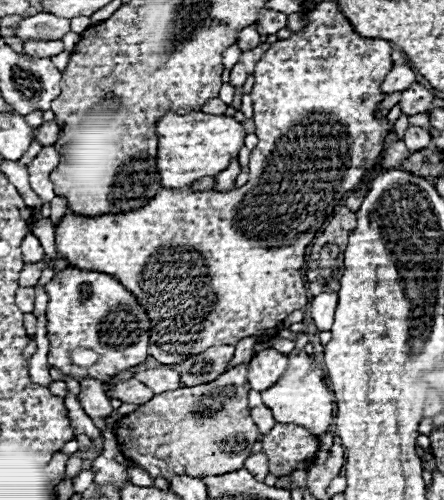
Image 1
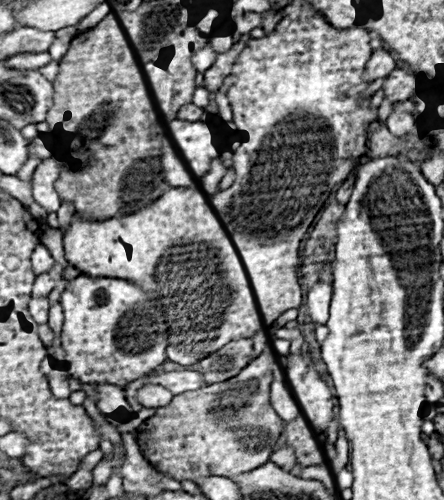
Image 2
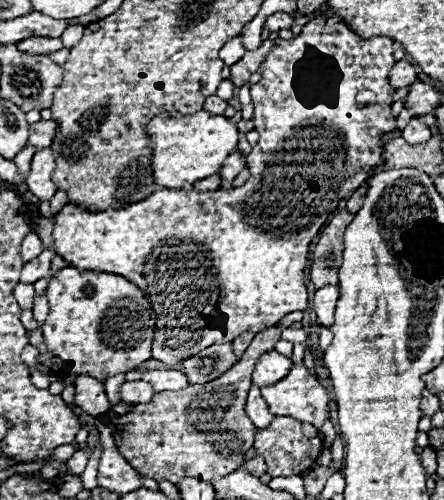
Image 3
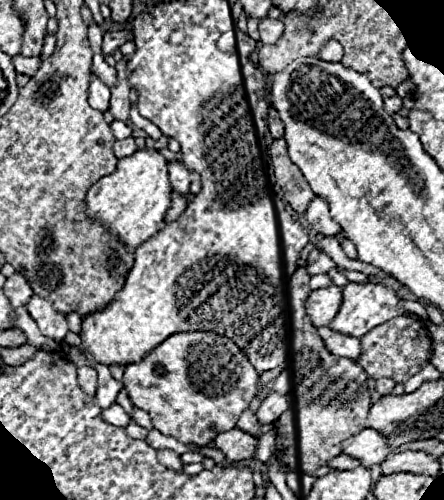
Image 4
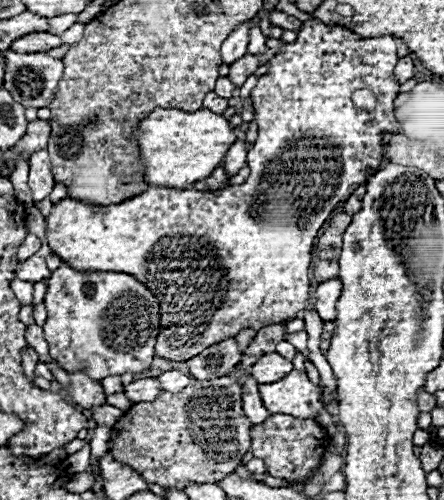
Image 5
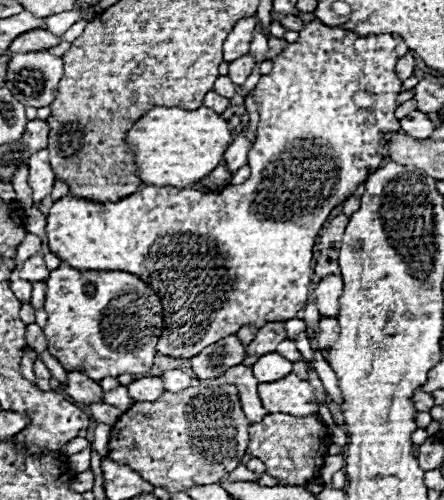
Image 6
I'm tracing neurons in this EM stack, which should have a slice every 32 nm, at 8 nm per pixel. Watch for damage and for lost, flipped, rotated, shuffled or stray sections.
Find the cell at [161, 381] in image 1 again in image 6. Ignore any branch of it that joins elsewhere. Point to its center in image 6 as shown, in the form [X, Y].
[175, 381]

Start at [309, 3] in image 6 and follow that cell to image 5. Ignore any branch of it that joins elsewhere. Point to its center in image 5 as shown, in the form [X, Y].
[310, 2]

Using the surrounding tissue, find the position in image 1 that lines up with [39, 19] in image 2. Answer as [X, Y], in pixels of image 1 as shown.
[55, 6]

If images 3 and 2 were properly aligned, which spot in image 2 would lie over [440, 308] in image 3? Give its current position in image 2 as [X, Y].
[436, 293]

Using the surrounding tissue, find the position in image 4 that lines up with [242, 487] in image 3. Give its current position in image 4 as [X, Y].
[389, 411]

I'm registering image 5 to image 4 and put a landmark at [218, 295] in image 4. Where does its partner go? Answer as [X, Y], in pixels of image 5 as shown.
[181, 275]

